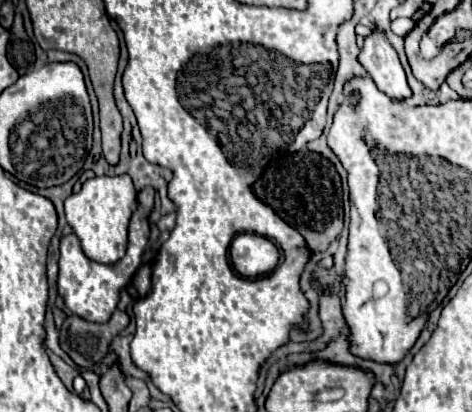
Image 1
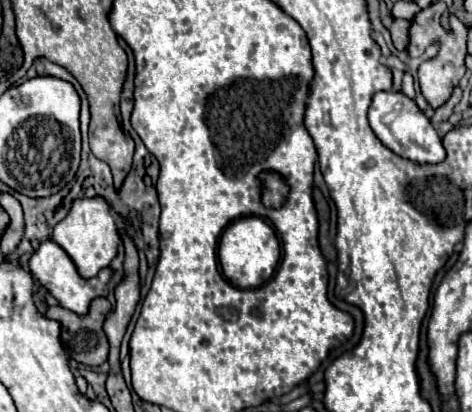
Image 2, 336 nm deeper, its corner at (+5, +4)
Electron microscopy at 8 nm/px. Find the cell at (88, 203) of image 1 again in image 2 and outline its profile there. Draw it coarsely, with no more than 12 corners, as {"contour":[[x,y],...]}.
{"contour":[[102,197],[76,199],[52,239],[92,279],[120,245]]}

